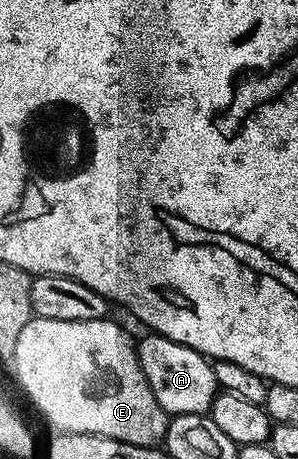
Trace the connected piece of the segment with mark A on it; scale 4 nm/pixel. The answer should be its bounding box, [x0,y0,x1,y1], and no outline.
[139,334,221,417]

